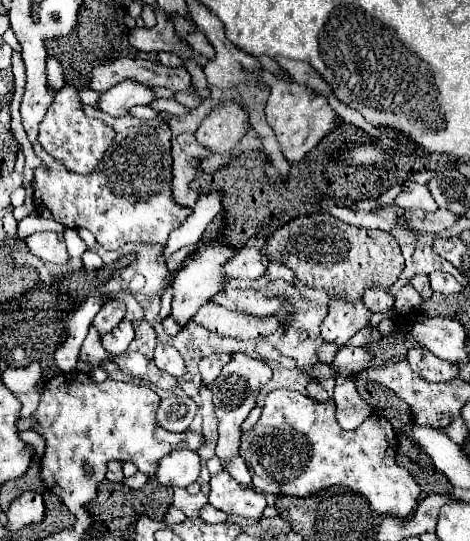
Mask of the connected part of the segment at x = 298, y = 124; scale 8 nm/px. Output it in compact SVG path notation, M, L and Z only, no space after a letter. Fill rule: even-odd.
M260 72L262 81L272 88L266 102L266 122L276 132L282 154L288 162L300 162L322 138L334 128L336 112L328 106L324 96L318 96L314 90L300 86L296 82L278 80L271 72Z

